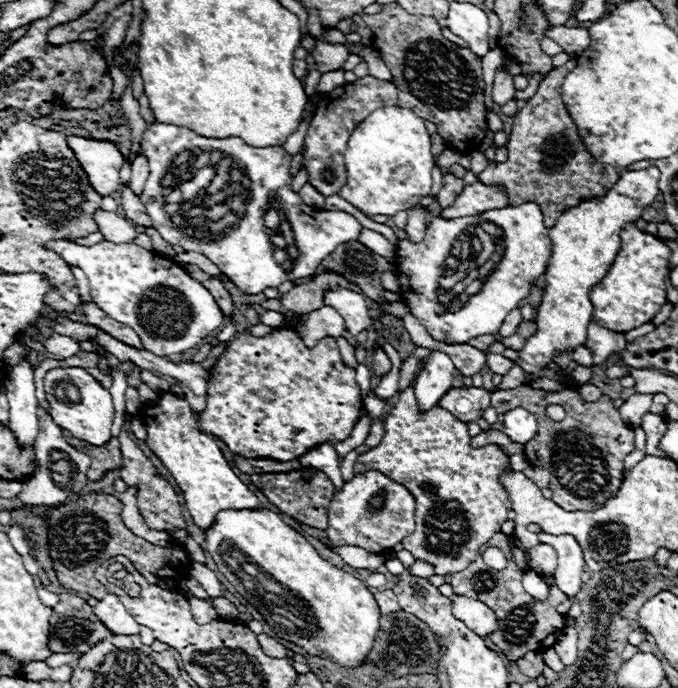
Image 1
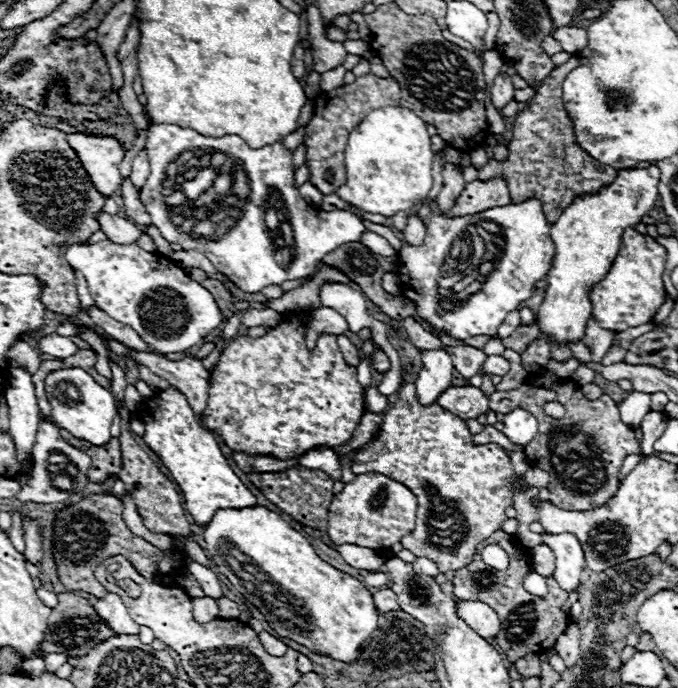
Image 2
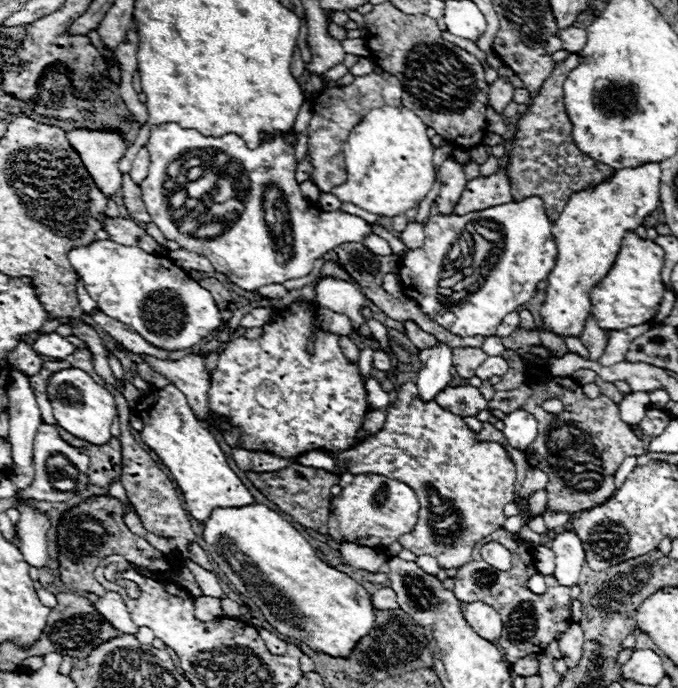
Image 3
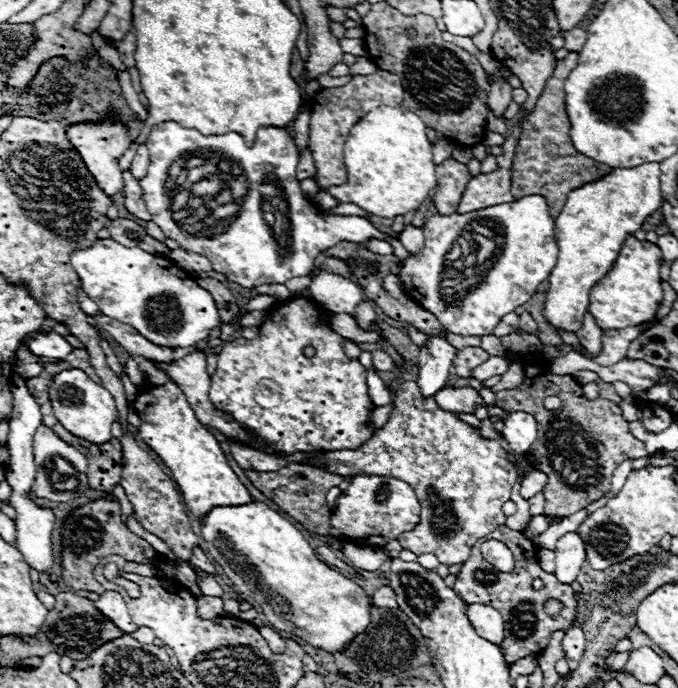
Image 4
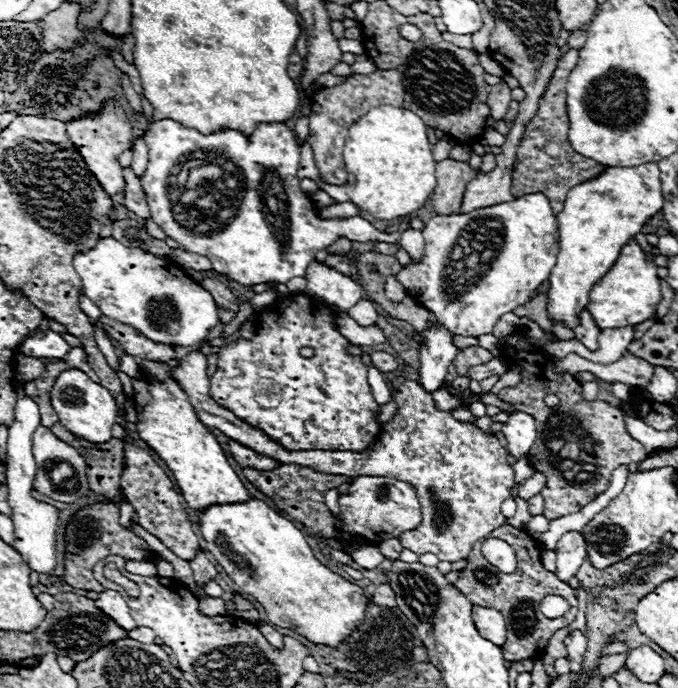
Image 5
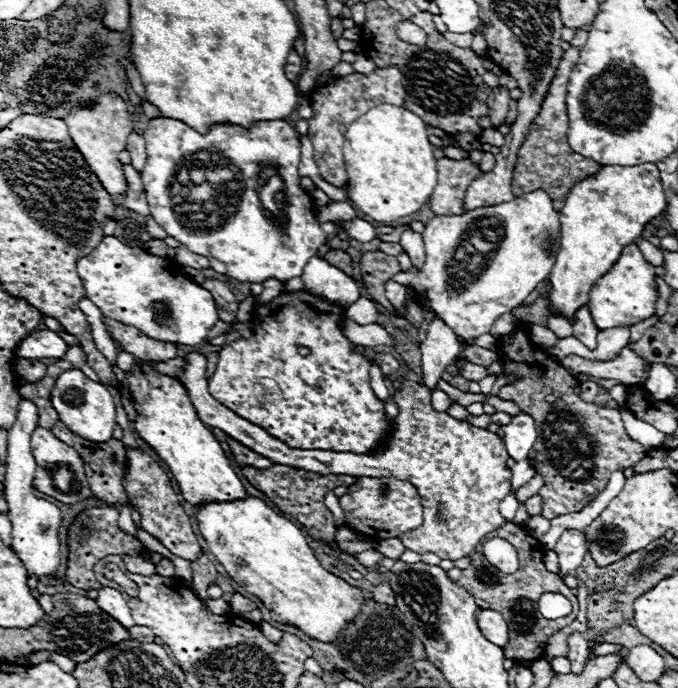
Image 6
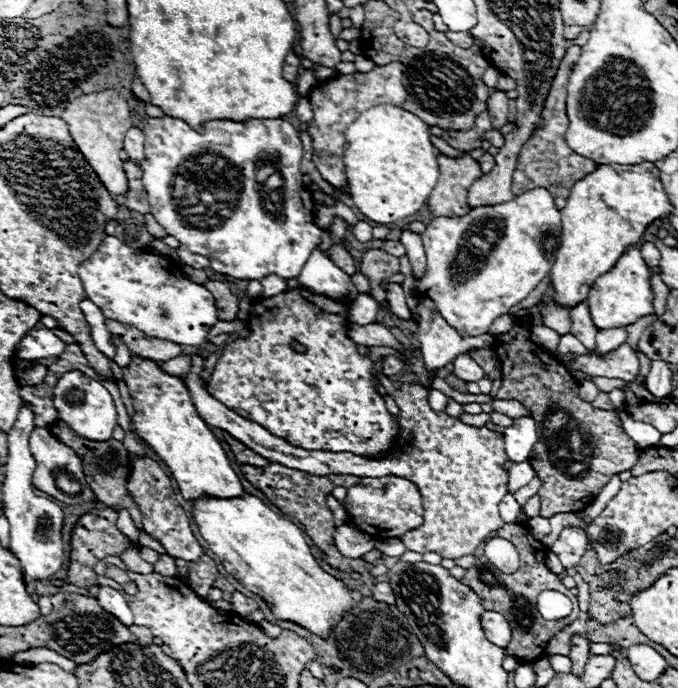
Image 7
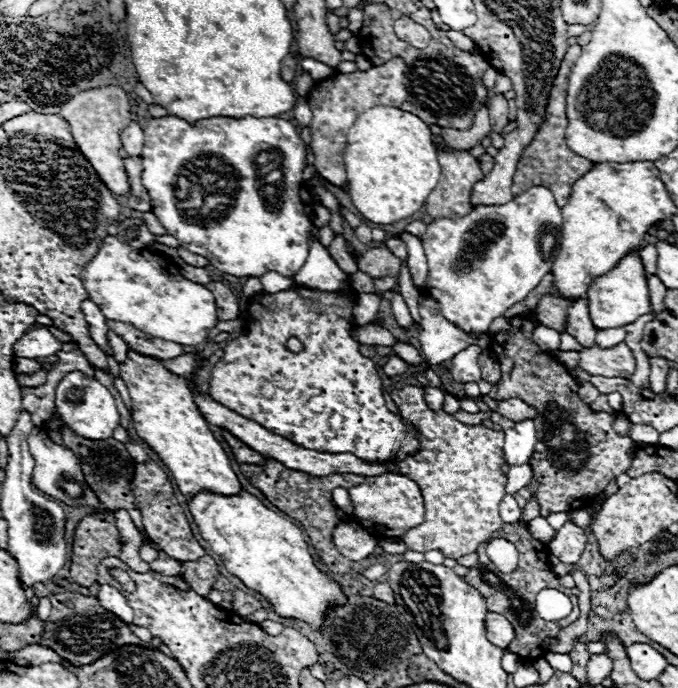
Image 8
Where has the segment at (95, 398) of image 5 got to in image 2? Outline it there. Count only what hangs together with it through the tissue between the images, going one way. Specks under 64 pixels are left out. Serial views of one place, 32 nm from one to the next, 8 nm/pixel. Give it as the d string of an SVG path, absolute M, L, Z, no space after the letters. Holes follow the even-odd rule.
M82 368L52 370L44 380L44 388L46 388L48 402L52 406L52 418L60 428L68 430L72 436L86 440L94 446L102 446L112 438L110 426L116 416L114 398L110 394L110 390L102 388L86 370L82 370ZM72 390L76 390L76 398L68 396L68 392L72 392Z

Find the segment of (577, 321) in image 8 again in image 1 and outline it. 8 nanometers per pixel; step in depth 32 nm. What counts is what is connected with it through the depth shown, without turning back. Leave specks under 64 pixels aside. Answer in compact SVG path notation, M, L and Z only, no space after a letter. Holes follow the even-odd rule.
M596 322L588 326L588 340L586 348L592 352L594 364L604 364L610 354L622 352L626 348L626 338L612 330L600 328Z

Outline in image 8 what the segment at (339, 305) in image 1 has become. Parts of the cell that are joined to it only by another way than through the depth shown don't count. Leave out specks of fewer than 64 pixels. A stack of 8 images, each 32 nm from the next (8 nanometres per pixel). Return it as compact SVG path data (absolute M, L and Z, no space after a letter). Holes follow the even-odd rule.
M314 242L304 268L296 274L296 284L320 292L344 292L348 288L348 274L342 272L320 242Z

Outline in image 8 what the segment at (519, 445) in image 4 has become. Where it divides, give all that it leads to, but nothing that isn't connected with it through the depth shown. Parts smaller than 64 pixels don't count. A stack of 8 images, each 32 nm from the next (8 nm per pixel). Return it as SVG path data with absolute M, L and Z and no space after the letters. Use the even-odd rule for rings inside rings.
M534 420L516 422L514 428L504 430L504 458L508 464L528 464L536 446Z

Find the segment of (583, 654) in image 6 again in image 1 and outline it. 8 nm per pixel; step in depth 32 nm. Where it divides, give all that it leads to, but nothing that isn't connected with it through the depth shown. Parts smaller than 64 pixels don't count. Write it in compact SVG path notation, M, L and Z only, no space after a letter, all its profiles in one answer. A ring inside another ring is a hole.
M564 628L564 632L558 636L556 644L552 646L560 660L570 666L576 662L576 648L578 648L578 632L574 628Z

